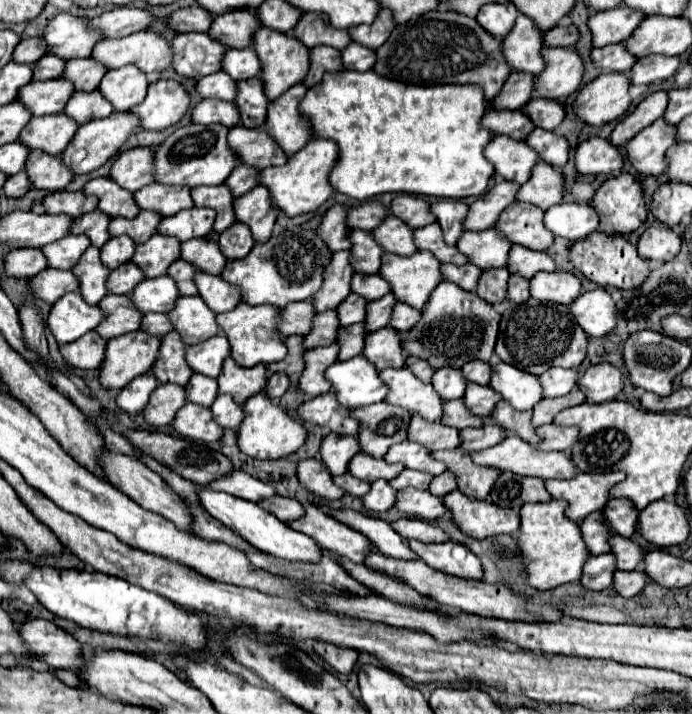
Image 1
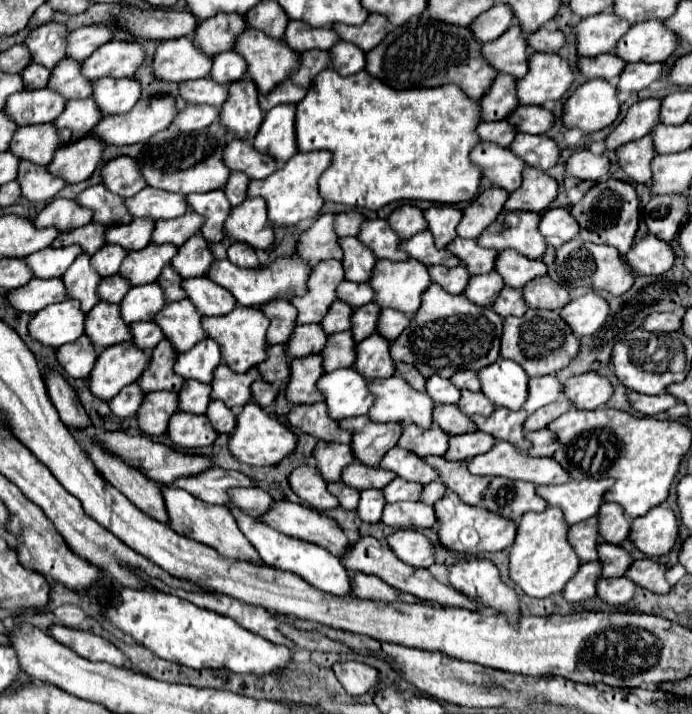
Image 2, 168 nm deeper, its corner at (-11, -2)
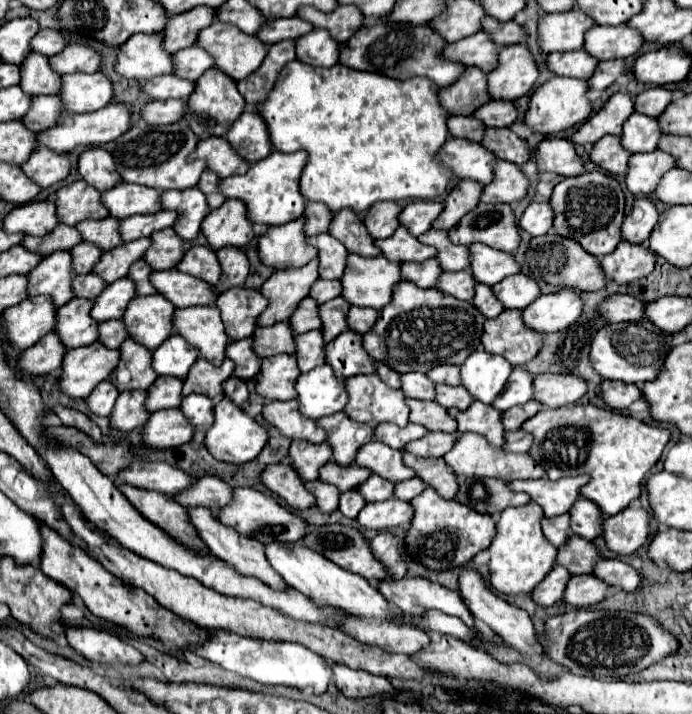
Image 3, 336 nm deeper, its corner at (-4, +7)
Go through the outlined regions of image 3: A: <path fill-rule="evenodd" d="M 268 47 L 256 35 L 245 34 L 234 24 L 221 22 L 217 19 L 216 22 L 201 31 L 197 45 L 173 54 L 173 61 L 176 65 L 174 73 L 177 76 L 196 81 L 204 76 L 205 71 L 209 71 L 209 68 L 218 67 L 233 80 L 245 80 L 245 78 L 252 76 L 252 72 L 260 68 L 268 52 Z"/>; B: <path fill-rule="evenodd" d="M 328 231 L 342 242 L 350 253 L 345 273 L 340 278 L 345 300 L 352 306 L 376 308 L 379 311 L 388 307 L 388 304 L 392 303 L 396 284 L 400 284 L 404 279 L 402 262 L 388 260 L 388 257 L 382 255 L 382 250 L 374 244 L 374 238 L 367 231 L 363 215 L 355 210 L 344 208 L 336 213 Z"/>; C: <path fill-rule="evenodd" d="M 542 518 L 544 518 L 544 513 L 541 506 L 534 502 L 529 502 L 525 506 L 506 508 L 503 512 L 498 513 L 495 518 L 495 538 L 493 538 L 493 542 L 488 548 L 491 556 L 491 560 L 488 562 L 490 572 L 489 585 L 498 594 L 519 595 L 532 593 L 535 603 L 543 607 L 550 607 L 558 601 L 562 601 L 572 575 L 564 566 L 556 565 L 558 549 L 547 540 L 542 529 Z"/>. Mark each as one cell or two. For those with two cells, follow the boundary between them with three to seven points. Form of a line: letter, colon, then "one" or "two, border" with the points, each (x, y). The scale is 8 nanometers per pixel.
A: two, border (197, 45), (200, 45), (212, 57), (215, 66)
B: two, border (350, 253), (356, 252), (370, 256), (381, 255)
C: two, border (555, 564), (544, 578), (532, 592)

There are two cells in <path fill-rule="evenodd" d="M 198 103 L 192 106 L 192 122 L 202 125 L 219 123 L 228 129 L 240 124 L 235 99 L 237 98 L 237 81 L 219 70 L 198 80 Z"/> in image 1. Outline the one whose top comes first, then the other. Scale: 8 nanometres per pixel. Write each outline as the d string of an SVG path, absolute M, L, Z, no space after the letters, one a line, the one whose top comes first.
M219 70L198 80L197 92L201 98L215 98L226 102L235 102L237 98L237 81Z
M201 98L192 106L192 122L202 125L219 123L228 129L240 124L240 114L235 102L215 98Z

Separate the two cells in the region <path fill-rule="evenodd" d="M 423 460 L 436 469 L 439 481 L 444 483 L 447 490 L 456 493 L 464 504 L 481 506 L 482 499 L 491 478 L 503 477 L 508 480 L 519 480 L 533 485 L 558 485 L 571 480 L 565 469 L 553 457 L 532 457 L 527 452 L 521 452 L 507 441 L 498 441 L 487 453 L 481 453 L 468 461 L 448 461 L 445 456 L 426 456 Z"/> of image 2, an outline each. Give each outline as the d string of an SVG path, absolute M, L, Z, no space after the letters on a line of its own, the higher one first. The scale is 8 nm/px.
M498 441L487 453L468 459L467 469L472 475L489 478L503 477L508 480L530 482L536 486L564 484L571 480L567 471L553 457L532 457L507 441Z
M426 456L423 460L438 471L439 481L444 483L447 490L456 493L460 501L481 506L491 478L469 473L466 461L448 461L445 456Z

